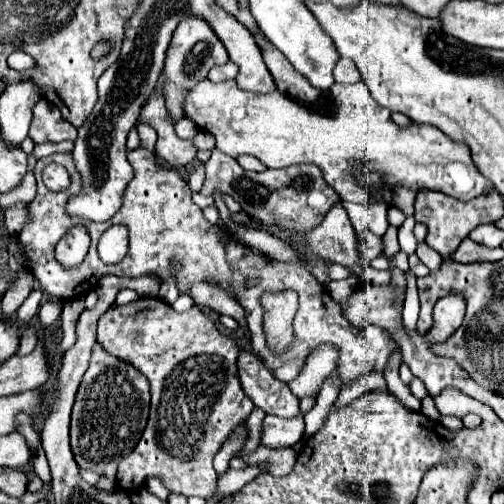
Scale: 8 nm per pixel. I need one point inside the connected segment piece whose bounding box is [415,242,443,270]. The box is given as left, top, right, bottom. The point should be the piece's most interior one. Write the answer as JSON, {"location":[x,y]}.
{"location":[426,255]}

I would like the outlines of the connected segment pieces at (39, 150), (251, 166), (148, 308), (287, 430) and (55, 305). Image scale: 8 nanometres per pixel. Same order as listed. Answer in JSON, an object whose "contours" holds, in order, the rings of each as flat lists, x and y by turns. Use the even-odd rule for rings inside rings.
{"contours":[[[65,140,65,142,41,142,35,146,33,154,37,158,43,158,43,156,51,156,55,152,71,152,73,150,73,142]],[[239,156,237,162,245,168,245,170,255,170,255,172,263,172,267,166,263,166,263,162,259,162,257,158,251,158,251,156]],[[141,298,127,306,109,308,99,318,97,340,105,346,107,352,141,370,141,374,151,384,149,420,135,450,119,462,119,488,135,492,147,478,159,478,169,488,169,492,209,498,217,486,213,456,229,438,231,430,239,426,255,408,237,378,237,344,229,336,221,334,199,306,193,306,187,312,175,312,167,302,159,298]],[[297,414,293,418,279,418,279,416,267,416,263,420,263,438,261,444,269,448,283,448,293,446,303,438,303,414]],[[49,300,49,302,45,302,45,304,41,306,41,310,39,310,39,320,43,322,43,326,55,322,57,316,59,316,59,302]]]}

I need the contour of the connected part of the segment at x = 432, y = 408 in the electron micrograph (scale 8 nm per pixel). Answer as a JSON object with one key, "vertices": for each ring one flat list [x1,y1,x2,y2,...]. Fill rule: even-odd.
{"vertices":[[425,396,425,398,421,400,421,412,423,412,429,420,435,420,435,422,441,418,441,414,439,414,439,410,437,410,437,406,435,406,435,402,433,402,431,396]]}

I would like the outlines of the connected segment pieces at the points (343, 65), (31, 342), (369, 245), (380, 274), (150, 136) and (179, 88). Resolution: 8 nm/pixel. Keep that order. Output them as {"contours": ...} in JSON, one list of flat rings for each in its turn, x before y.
{"contours":[[[339,58,339,62,335,64,335,70,333,70,333,76,335,76,335,82,357,82,357,80,361,80,359,68,349,58]],[[25,326,23,336,21,336,21,346,17,350,17,356,27,356,37,344,37,328,35,326]],[[363,230,359,234,359,252,363,258,377,258,383,250,383,242,379,236,375,236,371,230]],[[337,200,337,202,335,202,335,206,327,212,325,220,323,220,323,222,321,222,315,230,311,230,311,232,307,232,307,234,293,234,291,230,281,228,281,226,277,226,277,224,267,226,267,224,263,224,263,222,255,220,255,218,251,218,251,216,249,216,249,214,245,214,243,210,241,210,241,212,231,214,229,218,231,218,233,222,237,222,237,224,243,224,243,226,251,228,251,230,263,230,263,232,267,232,267,234,271,234,271,236,277,236,277,238,283,238,283,240,301,242,301,244,305,244,305,246,307,246,307,250,309,250,311,254,315,254,315,256,317,256,317,258,321,258,323,262,329,262,329,264,341,264,341,266,345,266,345,268,351,272,351,276,356,276,361,283,368,282,377,286,387,285,390,283,390,270,381,271,372,267,365,270,365,268,361,266,361,262,359,262,359,252,357,252,357,234,355,234,353,226,351,226,351,220,349,220,349,216,347,216,347,210,343,208,343,200]],[[137,124,137,130,139,130,139,138,141,138,141,146,143,148,149,148,151,152,155,152,155,142,157,142,157,132,147,126,147,124]],[[193,16,193,18,185,18,185,20,179,22,179,26,173,32,171,44,167,48,167,58,165,58,165,66,163,66,163,78,165,78,163,96,165,96,169,120,173,124,177,124,181,120,181,110,183,110,181,102,185,98,183,90,189,90,199,80,203,80,213,66,225,64,225,62,229,62,227,50,205,20]]]}

